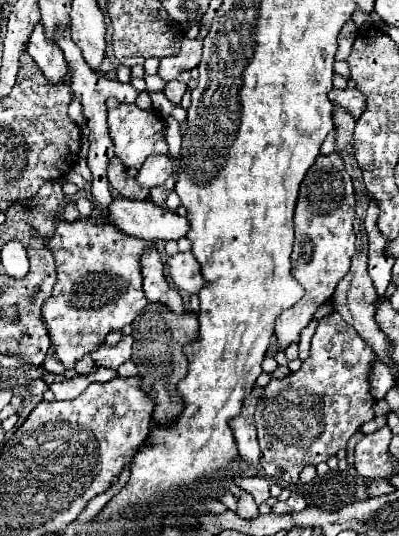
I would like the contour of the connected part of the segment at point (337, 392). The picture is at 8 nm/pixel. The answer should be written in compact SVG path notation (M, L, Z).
M337 311L329 313L319 321L319 327L311 339L311 355L303 361L301 369L289 373L283 379L271 377L269 385L263 391L263 397L255 407L255 425L261 445L261 467L267 477L285 483L297 483L299 473L305 465L317 465L333 457L339 449L347 447L349 437L369 421L373 413L373 395L369 393L369 371L375 363L373 351L365 347L365 341L349 327Z

